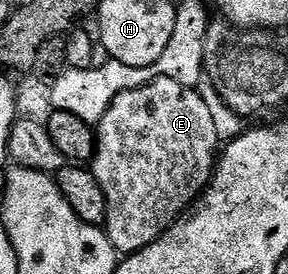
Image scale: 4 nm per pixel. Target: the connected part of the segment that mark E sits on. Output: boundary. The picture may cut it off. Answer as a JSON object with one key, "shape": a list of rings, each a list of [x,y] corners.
{"shape":[[[160,77],[115,98],[97,125],[95,157],[89,170],[97,177],[105,193],[105,230],[120,256],[134,255],[156,243],[172,223],[198,200],[215,174],[220,151],[221,141],[217,137],[217,129],[213,129],[213,116],[198,90],[181,85],[170,77]]]}

